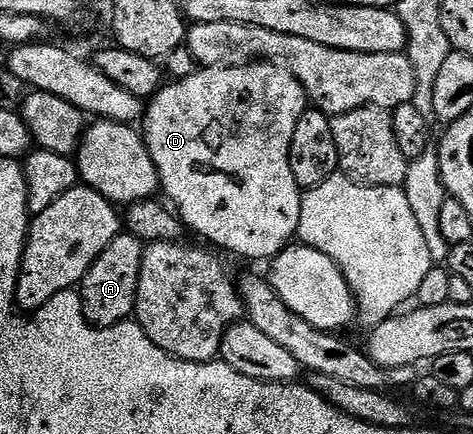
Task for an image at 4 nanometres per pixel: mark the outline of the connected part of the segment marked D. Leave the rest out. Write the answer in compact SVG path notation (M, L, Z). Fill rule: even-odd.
M258 60L248 62L245 66L232 66L231 68L211 68L206 66L197 69L194 74L186 78L179 78L162 85L161 89L148 99L145 110L145 130L143 137L145 147L151 152L151 160L155 160L157 175L161 181L160 189L170 198L172 209L179 215L182 223L187 224L197 234L206 238L206 243L214 247L222 246L241 258L266 258L272 260L294 241L299 228L299 212L301 211L302 189L295 180L295 172L291 172L291 136L295 136L295 124L299 124L299 116L303 116L307 109L307 99L303 84L293 73L285 69L284 65L276 62Z

